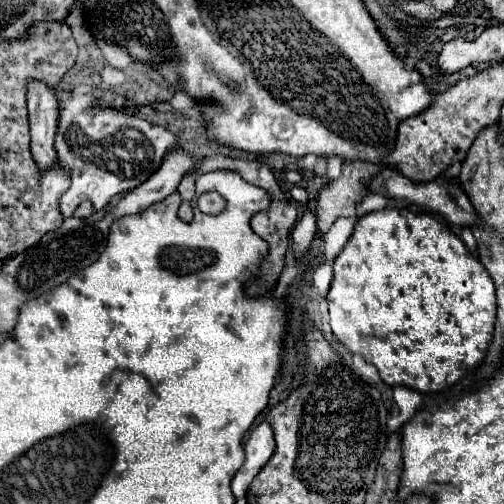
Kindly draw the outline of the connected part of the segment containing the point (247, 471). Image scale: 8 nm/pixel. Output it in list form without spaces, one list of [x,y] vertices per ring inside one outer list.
[[[261,422],[245,442],[245,462],[239,468],[239,472],[231,480],[231,490],[235,498],[243,498],[251,480],[259,474],[259,470],[267,464],[267,460],[273,456],[275,440],[271,426],[267,422]]]

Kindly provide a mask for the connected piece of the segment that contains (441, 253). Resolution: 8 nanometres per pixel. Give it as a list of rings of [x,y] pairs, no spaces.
[[[385,208],[377,212],[369,212],[361,216],[355,224],[355,230],[343,248],[343,252],[335,258],[333,262],[335,268],[335,278],[331,282],[331,290],[327,294],[329,300],[329,316],[331,316],[331,330],[333,334],[343,342],[343,346],[351,354],[359,354],[365,358],[365,362],[373,364],[381,376],[381,380],[387,386],[407,386],[411,390],[417,390],[421,394],[425,392],[439,392],[445,390],[453,384],[457,384],[469,370],[473,370],[477,364],[483,362],[489,344],[493,342],[493,332],[495,332],[495,320],[497,320],[497,302],[495,302],[495,286],[493,280],[487,276],[487,270],[483,264],[467,250],[467,246],[453,234],[449,232],[435,216],[431,214],[417,214],[415,210],[409,208]]]

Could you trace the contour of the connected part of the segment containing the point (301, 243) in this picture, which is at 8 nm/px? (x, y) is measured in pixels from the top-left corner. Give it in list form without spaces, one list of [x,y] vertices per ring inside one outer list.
[[[305,212],[303,218],[297,222],[297,226],[293,228],[293,250],[295,250],[295,256],[301,256],[303,252],[307,252],[315,232],[317,232],[317,218],[315,218],[313,212]]]

